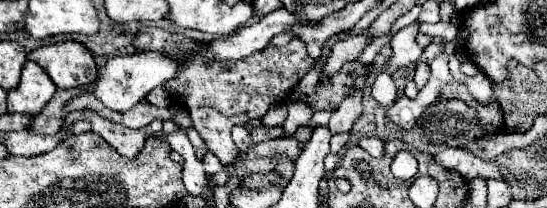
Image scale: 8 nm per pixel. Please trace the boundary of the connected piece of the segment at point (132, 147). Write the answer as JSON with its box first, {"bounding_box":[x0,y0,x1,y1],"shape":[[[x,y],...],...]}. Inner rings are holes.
{"bounding_box":[81,109,163,157],"shape":[[[83,109],[81,111],[81,119],[89,121],[91,123],[91,131],[101,135],[109,145],[113,145],[125,157],[135,157],[139,153],[141,145],[145,143],[147,133],[161,131],[161,127],[163,127],[163,121],[155,119],[145,129],[127,129],[127,127],[121,127],[121,125],[115,125],[115,123],[103,119],[93,109]]]}

